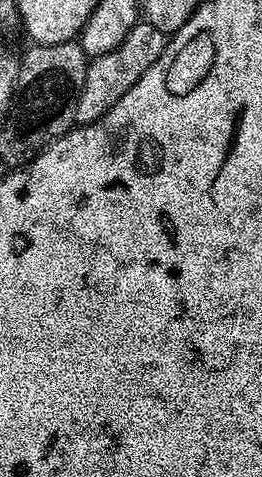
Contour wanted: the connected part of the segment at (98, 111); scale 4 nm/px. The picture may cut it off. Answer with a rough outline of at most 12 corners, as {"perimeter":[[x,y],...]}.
{"perimeter":[[139,22],[86,65],[77,123],[95,124],[164,54],[167,33]]}

